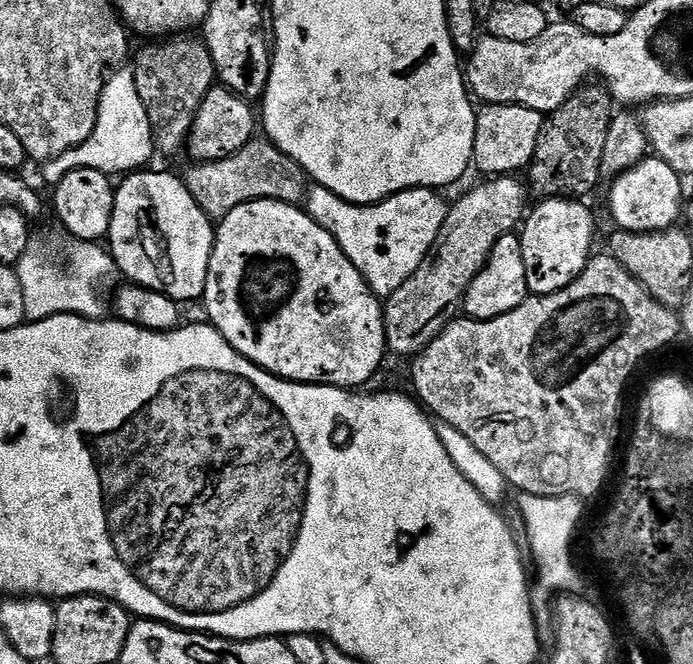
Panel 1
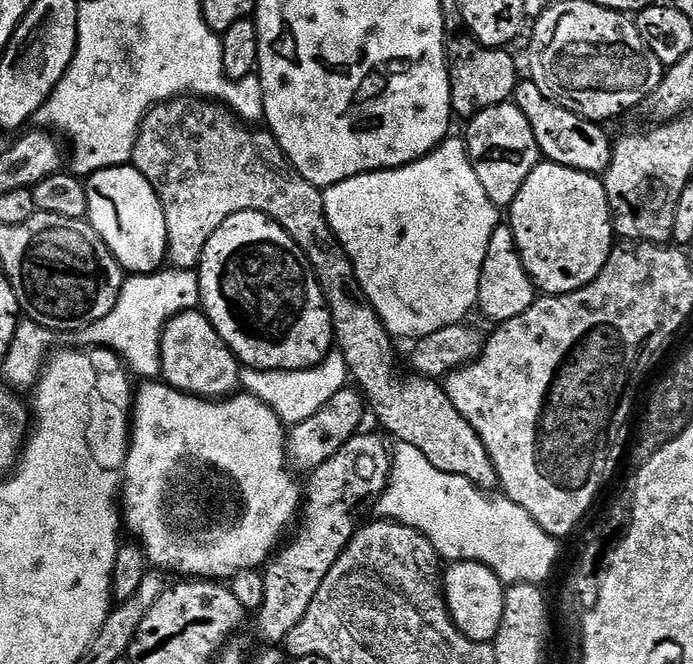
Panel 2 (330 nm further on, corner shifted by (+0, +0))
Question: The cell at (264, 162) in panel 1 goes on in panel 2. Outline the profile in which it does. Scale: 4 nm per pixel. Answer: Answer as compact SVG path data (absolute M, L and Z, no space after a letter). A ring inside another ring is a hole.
M177 96L175 100L165 100L163 104L148 109L144 122L140 125L140 133L136 136L130 164L151 182L162 202L166 214L168 260L171 267L195 269L214 230L218 230L218 226L222 226L222 222L226 222L226 218L230 218L235 212L261 212L271 220L277 220L298 242L320 279L328 308L332 311L332 329L339 355L343 356L351 379L365 392L371 415L372 412L376 415L377 422L385 428L383 431L389 437L397 436L395 439L401 444L418 446L418 450L426 454L430 466L446 474L466 478L485 490L496 488L500 483L500 475L496 473L496 467L486 446L482 444L482 438L478 436L474 426L470 426L470 422L466 422L466 418L458 414L458 409L454 407L454 402L450 402L443 383L419 374L411 374L412 376L403 380L396 373L396 348L392 345L395 344L394 338L388 333L382 318L364 293L352 260L334 234L333 221L328 220L328 212L324 209L325 193L306 182L302 174L298 174L271 132L259 132L256 128L259 127L242 122L225 105L199 96Z

